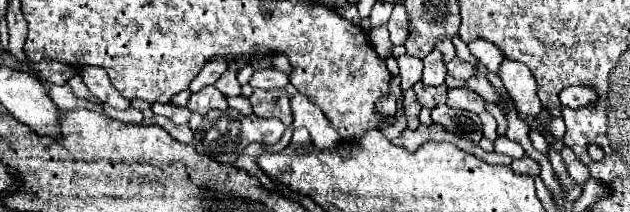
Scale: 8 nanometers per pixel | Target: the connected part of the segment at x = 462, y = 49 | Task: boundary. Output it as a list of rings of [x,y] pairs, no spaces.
[[[455,36],[455,38],[453,38],[453,44],[455,44],[455,48],[457,48],[457,56],[459,56],[461,60],[467,60],[467,62],[469,62],[469,64],[473,64],[473,66],[477,64],[477,62],[475,62],[475,56],[469,52],[467,44],[465,44],[459,36]]]

